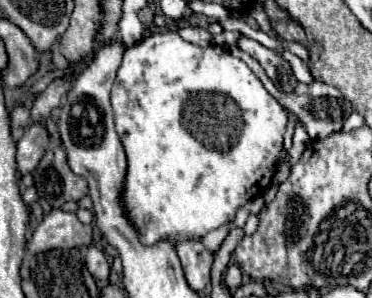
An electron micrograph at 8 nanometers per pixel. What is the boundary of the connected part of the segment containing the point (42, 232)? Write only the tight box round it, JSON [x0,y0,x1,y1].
[27,209,91,253]

